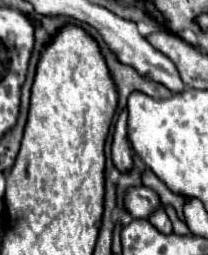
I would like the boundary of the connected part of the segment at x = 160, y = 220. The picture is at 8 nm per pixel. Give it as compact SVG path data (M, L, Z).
M162 204L158 206L158 210L154 210L154 214L150 214L148 220L150 220L150 224L156 226L160 232L164 232L164 234L170 234L170 232L172 232L172 224L170 224L170 220L168 220Z

